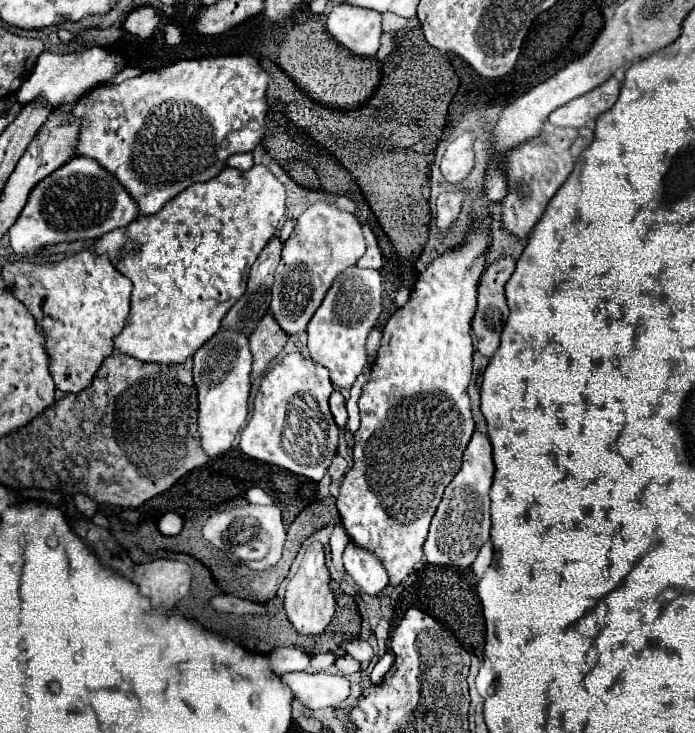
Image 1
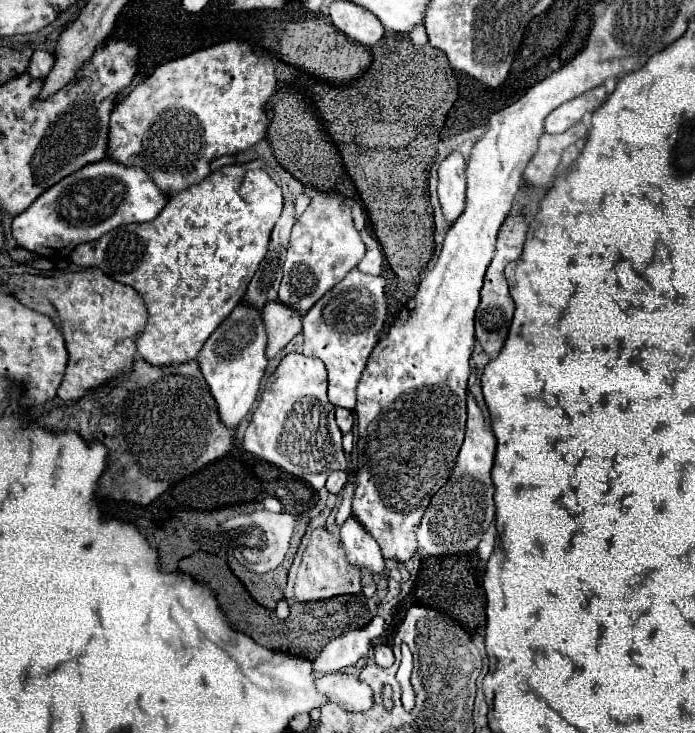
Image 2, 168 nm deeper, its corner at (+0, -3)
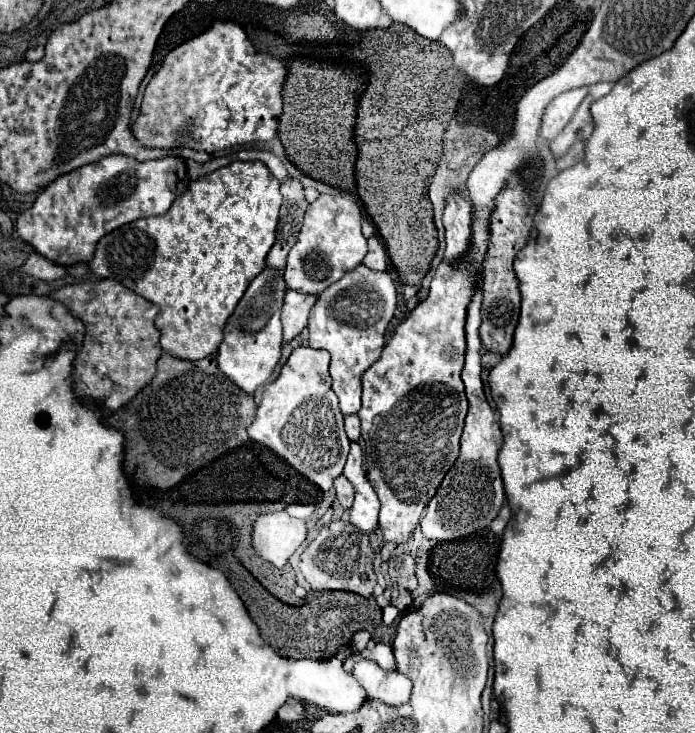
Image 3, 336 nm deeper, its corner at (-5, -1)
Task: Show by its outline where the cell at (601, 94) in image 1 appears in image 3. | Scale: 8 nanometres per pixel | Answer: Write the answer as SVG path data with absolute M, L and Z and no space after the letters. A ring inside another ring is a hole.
M577 88L557 96L545 110L545 118L539 130L541 138L553 140L569 124L569 120L573 118L575 110L579 108L579 104L585 100L587 94L589 94L589 88Z

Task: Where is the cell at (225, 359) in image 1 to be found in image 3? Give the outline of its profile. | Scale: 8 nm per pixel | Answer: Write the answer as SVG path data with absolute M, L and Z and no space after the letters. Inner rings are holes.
M265 268L249 284L245 296L235 308L235 314L223 328L223 340L215 352L217 368L247 396L253 396L255 390L271 378L273 368L281 358L281 304L285 290L283 272L271 272Z

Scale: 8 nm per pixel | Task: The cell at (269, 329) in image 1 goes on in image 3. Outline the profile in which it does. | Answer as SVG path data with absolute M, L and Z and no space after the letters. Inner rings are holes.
M295 290L285 292L283 300L283 310L281 310L281 324L283 324L283 344L291 342L305 326L307 326L307 316L309 310L315 304L315 296L311 294L301 294Z

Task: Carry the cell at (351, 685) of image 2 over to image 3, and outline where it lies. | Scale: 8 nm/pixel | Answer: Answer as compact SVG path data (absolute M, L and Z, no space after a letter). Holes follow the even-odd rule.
M365 658L355 662L351 674L365 690L367 698L373 698L391 706L409 702L411 684L409 684L409 678L405 678L403 674L385 672L373 660L365 660Z

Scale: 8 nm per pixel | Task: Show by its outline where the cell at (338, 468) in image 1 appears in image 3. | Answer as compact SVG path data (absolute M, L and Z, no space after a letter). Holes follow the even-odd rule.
M341 474L341 476L335 478L333 488L335 488L335 492L337 492L337 500L341 502L341 506L343 506L343 508L351 508L351 504L353 504L353 494L355 494L353 484Z

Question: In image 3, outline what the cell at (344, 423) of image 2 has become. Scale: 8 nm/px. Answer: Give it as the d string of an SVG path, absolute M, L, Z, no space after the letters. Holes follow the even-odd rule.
M353 414L345 416L345 432L347 432L349 440L359 440L361 428L359 428L359 418L357 416L353 416Z

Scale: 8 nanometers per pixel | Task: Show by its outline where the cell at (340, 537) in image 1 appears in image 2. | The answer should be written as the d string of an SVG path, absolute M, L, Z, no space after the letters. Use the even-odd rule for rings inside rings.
M290 352L282 358L276 372L268 378L262 400L252 414L244 434L244 450L278 466L308 482L314 490L324 488L330 472L342 470L350 474L339 506L336 523L342 526L351 514L356 474L348 468L342 452L342 432L334 420L334 406L326 396L326 366L318 358ZM312 440L312 442L310 442Z

